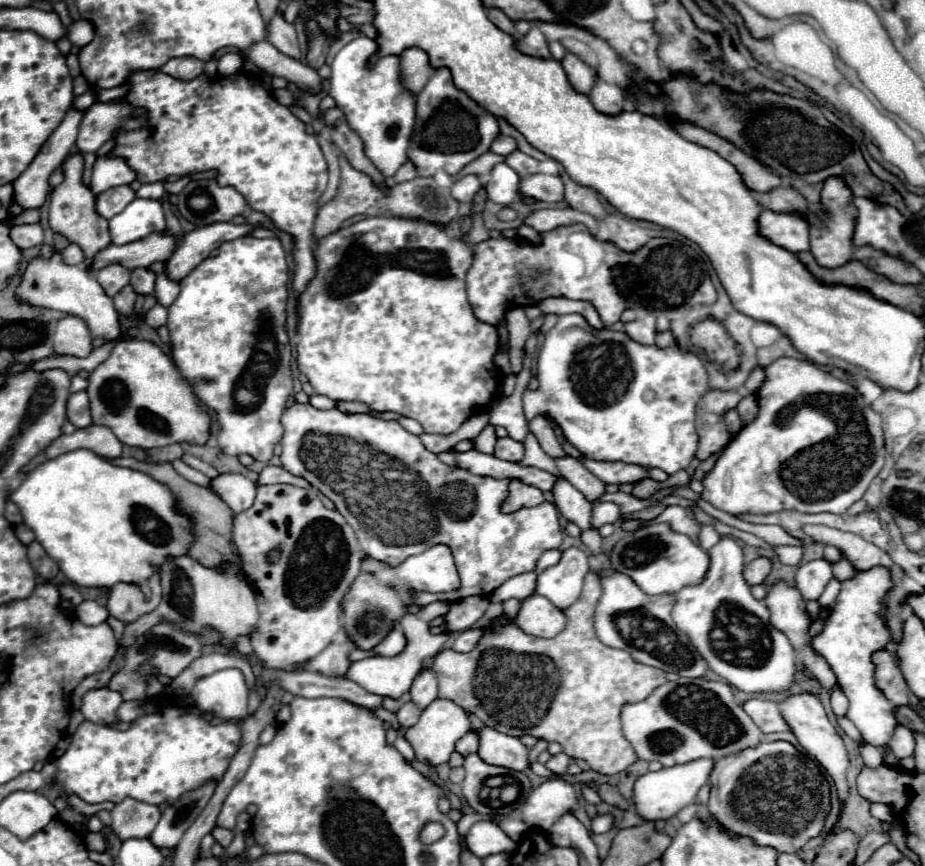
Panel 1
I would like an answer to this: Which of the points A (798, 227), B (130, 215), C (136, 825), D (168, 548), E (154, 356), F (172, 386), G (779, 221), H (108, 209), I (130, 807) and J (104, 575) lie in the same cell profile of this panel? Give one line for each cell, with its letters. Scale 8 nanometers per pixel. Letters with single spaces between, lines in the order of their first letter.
A G
B
C I
D J
E F
H

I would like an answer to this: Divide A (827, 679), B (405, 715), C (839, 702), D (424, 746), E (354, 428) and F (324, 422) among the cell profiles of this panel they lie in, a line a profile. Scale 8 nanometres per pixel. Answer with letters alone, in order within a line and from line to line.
A
B
C
D
E F

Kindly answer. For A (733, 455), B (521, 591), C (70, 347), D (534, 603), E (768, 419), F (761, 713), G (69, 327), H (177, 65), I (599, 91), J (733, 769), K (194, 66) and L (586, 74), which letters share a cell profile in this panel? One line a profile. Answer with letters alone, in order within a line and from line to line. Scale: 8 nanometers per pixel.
A E
B
C G
D
F
H K
I
J
L

